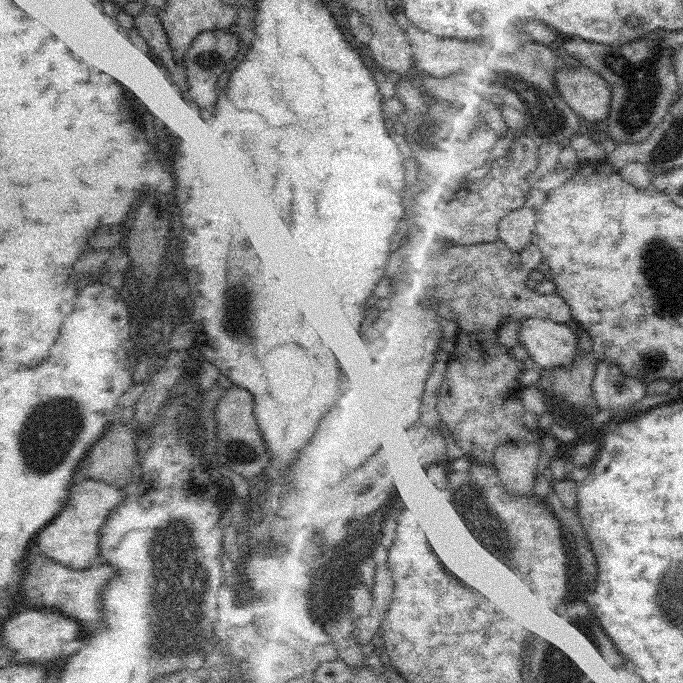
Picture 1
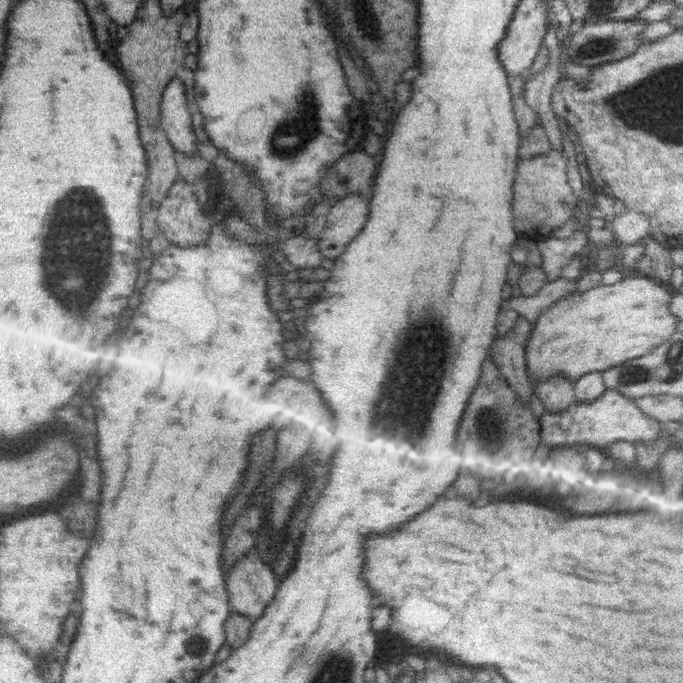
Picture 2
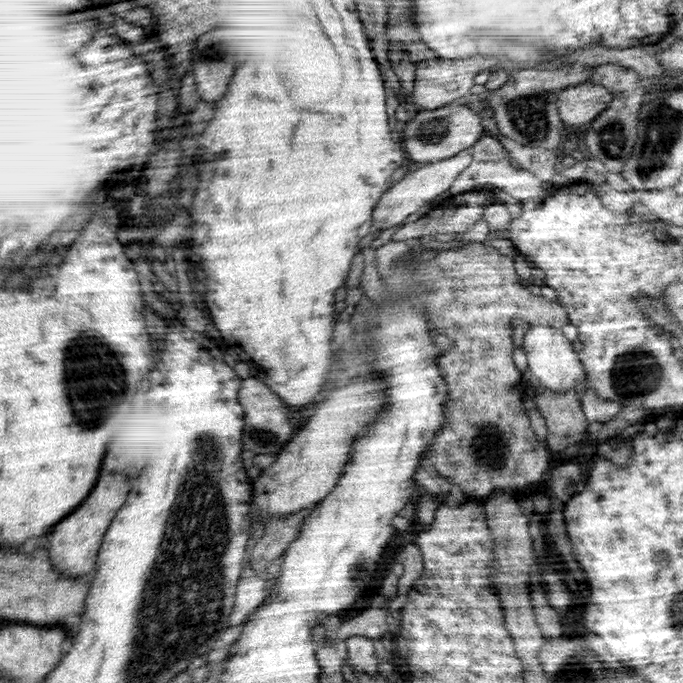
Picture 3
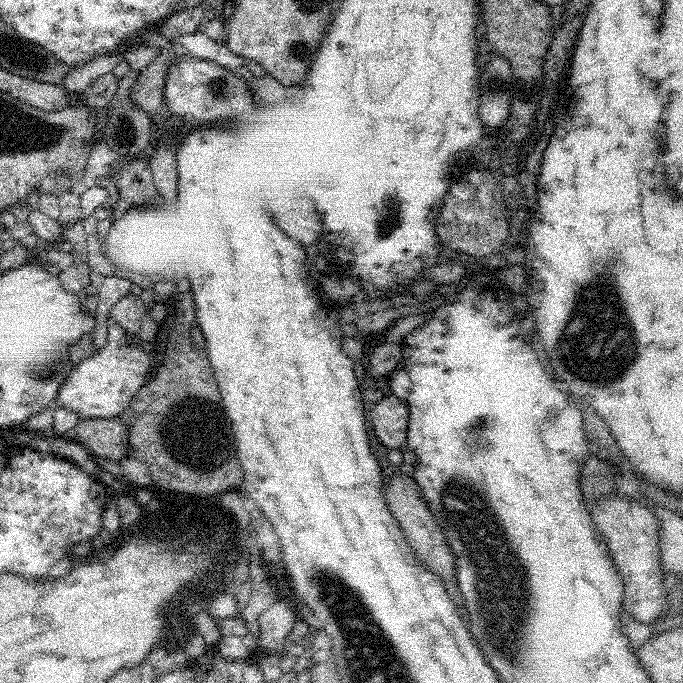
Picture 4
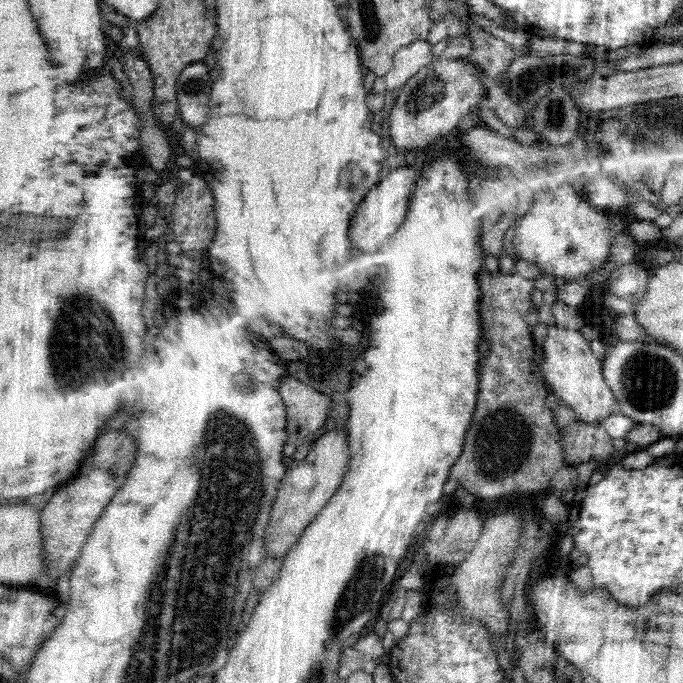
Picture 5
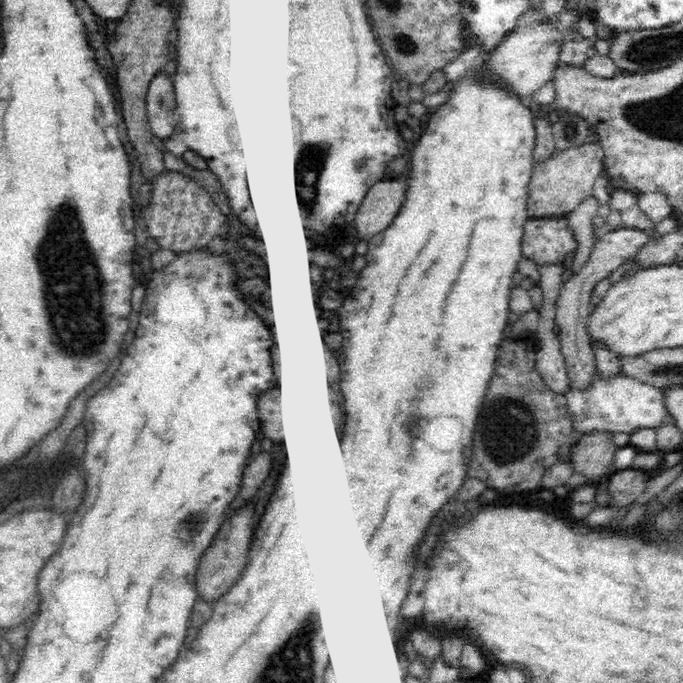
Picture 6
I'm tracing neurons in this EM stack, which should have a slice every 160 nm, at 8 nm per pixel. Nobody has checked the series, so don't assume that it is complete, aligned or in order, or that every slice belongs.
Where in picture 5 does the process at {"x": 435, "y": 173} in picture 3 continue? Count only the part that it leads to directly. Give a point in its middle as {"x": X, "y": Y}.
{"x": 382, "y": 212}

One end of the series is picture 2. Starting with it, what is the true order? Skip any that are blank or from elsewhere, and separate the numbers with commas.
2, 6, 4, 5, 3, 1

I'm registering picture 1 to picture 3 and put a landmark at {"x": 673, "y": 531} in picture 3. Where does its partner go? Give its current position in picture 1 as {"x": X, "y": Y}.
{"x": 681, "y": 505}

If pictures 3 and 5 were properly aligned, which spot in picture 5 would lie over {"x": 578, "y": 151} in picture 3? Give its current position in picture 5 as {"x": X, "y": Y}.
{"x": 569, "y": 151}

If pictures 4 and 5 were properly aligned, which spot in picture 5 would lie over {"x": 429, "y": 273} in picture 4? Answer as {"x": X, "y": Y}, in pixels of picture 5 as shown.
{"x": 238, "y": 272}

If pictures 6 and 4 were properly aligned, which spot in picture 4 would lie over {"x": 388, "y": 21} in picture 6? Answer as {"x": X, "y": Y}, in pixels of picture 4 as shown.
{"x": 314, "y": 25}

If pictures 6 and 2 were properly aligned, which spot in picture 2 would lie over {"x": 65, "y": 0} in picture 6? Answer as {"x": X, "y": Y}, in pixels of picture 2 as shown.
{"x": 81, "y": 1}

